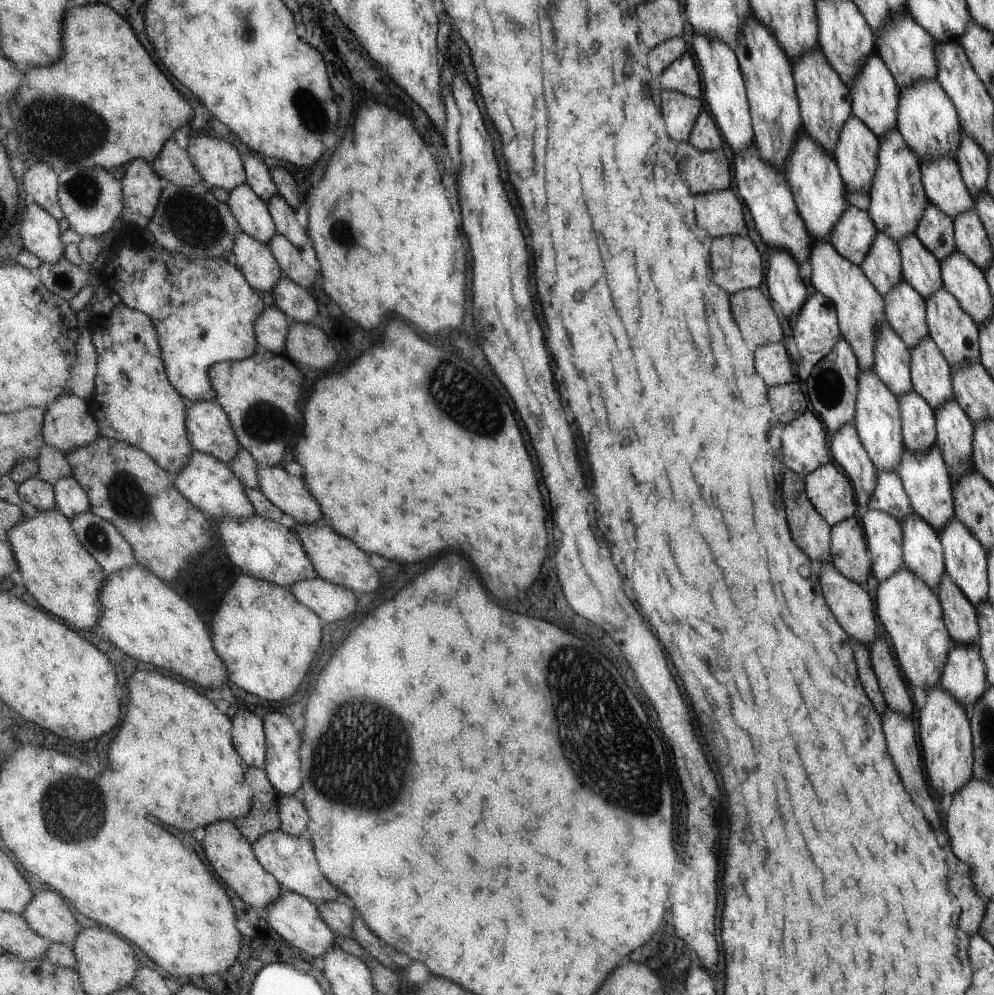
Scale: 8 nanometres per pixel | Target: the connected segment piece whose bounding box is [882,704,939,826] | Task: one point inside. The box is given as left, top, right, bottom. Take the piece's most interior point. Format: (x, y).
(900, 740)

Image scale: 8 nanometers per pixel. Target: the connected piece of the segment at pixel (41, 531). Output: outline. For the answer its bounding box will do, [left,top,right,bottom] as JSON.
[8,509,107,630]

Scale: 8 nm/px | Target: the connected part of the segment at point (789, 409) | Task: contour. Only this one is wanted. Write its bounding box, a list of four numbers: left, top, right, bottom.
[767,380,807,423]

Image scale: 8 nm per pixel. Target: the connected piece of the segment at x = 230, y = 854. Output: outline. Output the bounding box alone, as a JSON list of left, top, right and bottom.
[203,822,283,910]

